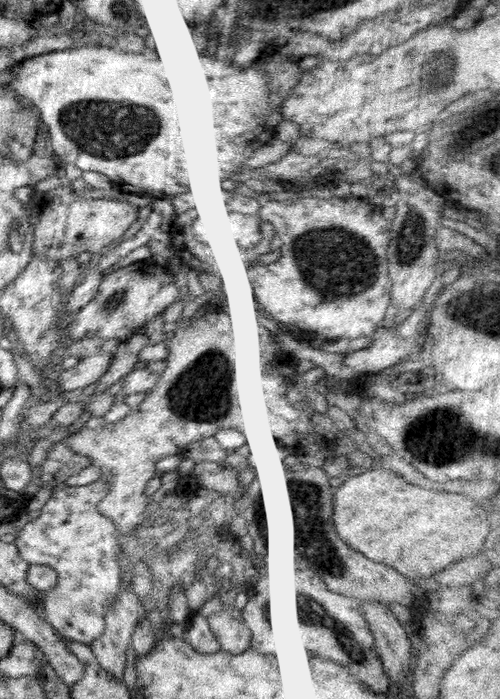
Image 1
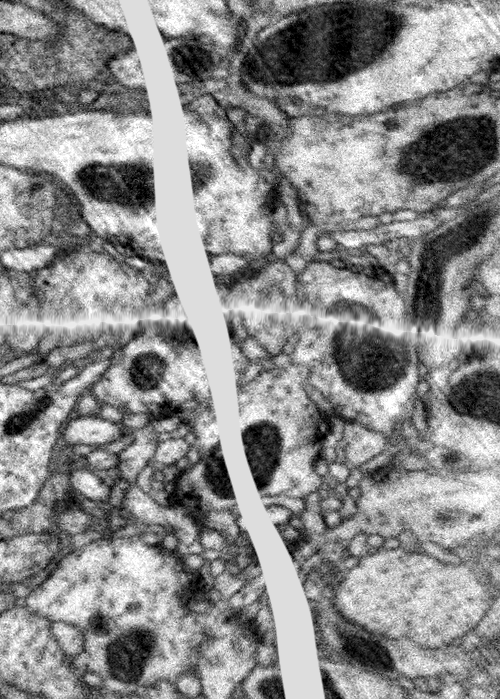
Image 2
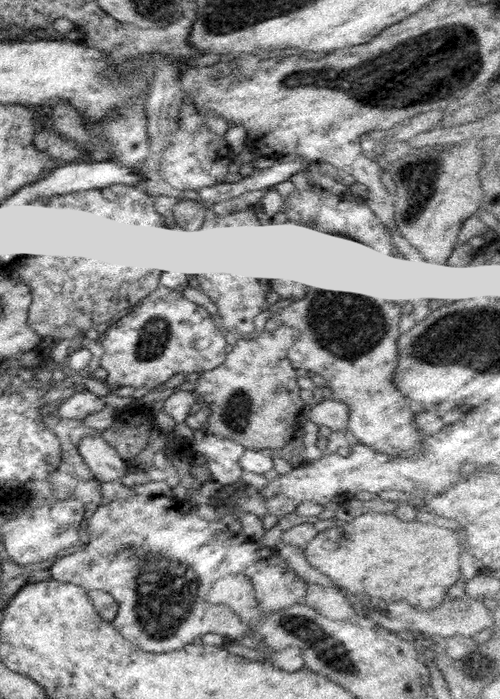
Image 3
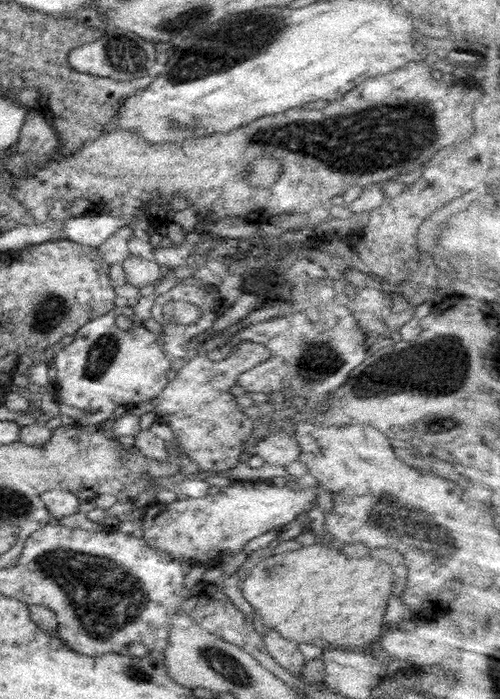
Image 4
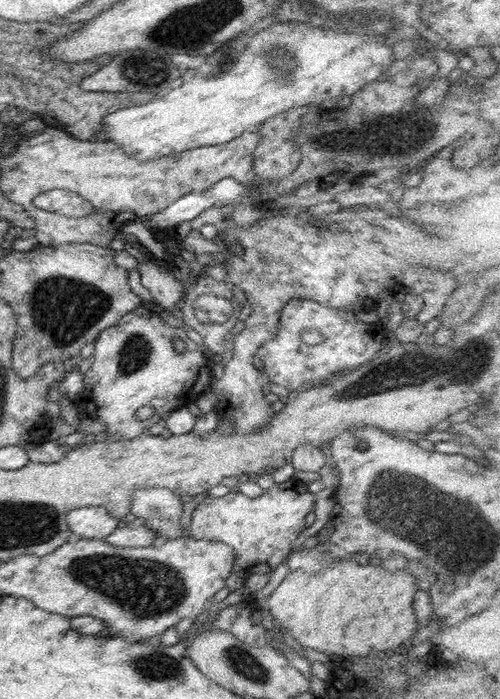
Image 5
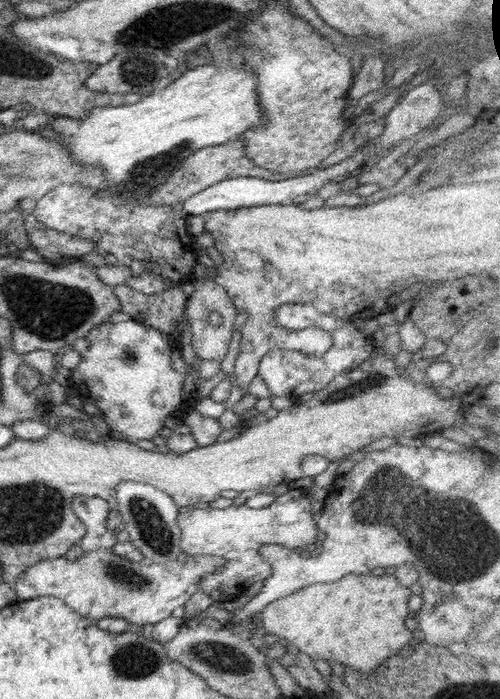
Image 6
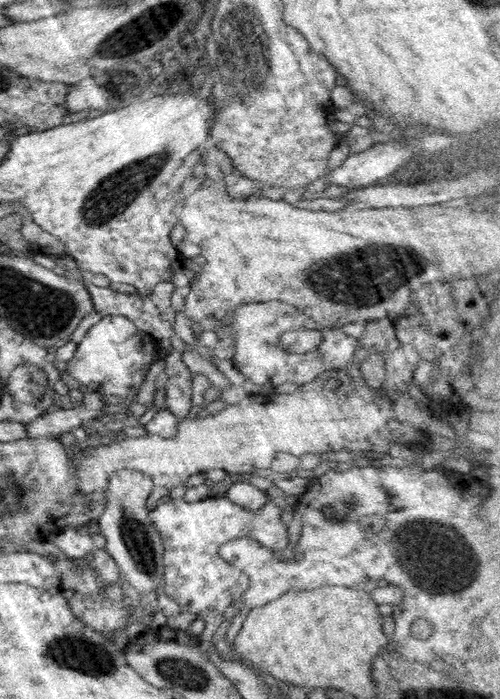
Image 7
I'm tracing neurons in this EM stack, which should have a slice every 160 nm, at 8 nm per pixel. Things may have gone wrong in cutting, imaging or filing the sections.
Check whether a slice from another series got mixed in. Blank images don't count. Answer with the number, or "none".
none

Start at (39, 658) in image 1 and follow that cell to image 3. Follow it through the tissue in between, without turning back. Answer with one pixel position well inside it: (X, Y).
(25, 694)

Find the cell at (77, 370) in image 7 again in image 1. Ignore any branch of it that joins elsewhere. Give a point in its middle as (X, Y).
(132, 295)

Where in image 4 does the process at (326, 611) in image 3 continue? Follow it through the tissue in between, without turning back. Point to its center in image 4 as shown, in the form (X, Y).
(285, 652)

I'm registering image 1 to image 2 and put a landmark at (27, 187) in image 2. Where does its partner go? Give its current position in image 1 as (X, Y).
(7, 124)

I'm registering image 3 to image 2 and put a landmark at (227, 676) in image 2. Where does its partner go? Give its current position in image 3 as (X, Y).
(257, 617)

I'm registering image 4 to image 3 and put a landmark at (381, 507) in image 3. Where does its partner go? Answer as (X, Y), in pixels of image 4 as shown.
(326, 532)

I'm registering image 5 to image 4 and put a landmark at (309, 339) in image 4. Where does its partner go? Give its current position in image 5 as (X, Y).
(326, 327)

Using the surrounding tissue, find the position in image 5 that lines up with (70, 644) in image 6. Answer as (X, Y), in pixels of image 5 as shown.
(42, 637)

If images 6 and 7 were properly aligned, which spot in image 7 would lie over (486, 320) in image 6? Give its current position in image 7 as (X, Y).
(486, 329)

